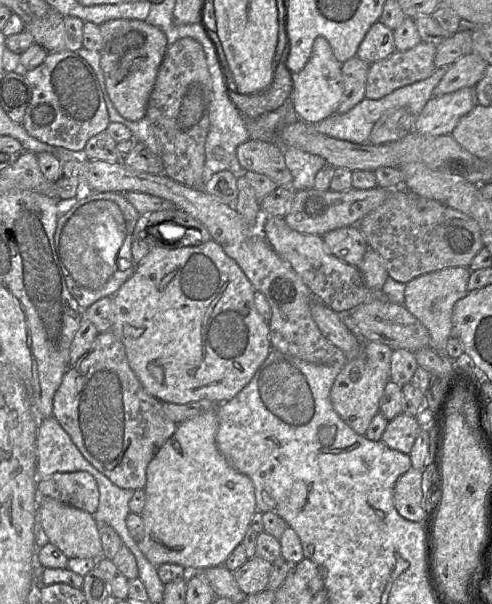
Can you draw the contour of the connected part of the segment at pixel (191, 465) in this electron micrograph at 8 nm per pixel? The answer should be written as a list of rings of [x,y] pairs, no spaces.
[[[217,408],[177,425],[177,429],[157,451],[146,469],[146,503],[141,512],[144,536],[138,546],[155,566],[178,564],[188,571],[224,565],[228,556],[242,543],[252,517],[257,512],[252,480],[234,470],[216,445]]]

